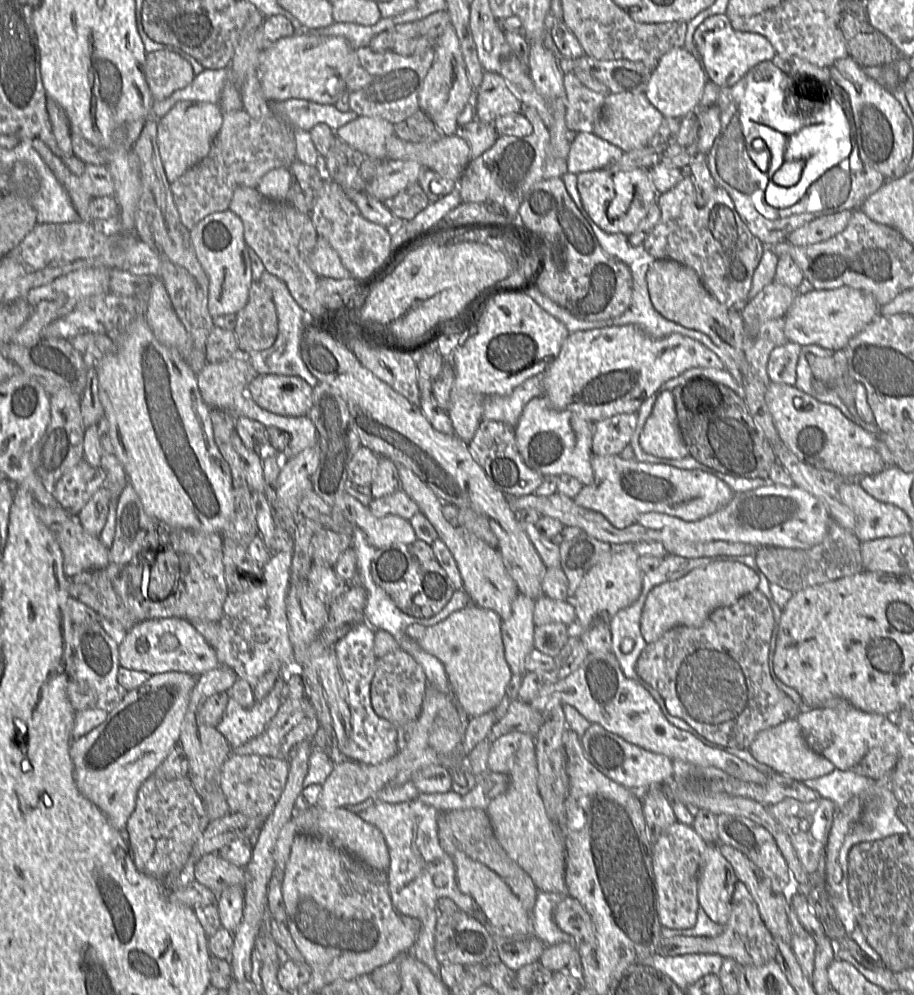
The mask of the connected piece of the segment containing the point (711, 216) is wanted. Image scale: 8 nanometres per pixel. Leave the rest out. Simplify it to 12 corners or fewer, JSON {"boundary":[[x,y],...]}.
{"boundary":[[686,170],[644,240],[741,313],[766,246],[717,186]]}

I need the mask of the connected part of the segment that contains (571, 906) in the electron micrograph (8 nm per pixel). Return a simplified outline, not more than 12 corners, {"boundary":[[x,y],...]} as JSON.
{"boundary":[[564,896],[554,921],[577,945],[593,933],[583,905]]}

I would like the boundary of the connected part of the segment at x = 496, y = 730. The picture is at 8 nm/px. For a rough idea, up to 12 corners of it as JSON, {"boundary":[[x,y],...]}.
{"boundary":[[513,701],[487,739],[521,732],[535,737],[543,713]]}

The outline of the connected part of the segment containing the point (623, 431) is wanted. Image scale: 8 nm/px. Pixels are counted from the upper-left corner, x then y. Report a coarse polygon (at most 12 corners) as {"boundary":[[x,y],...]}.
{"boundary":[[636,413],[595,422],[592,455],[619,455],[629,444]]}

